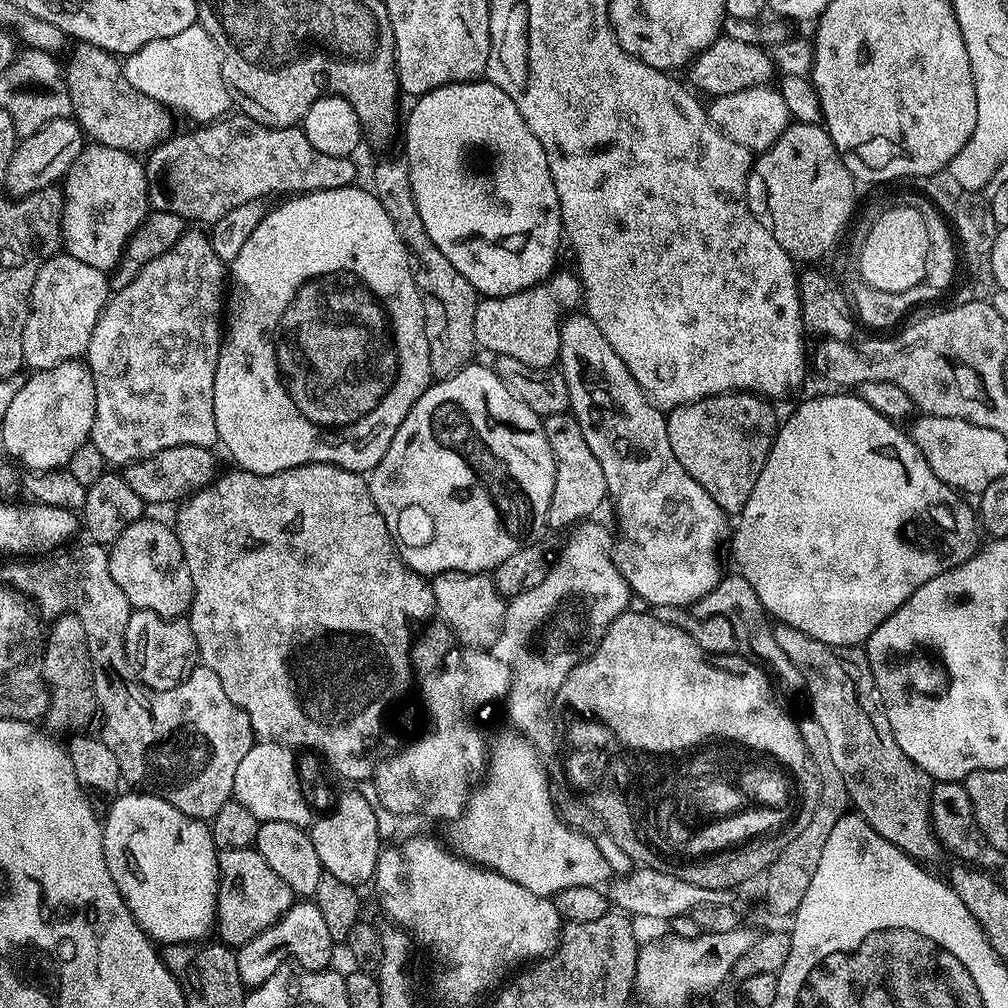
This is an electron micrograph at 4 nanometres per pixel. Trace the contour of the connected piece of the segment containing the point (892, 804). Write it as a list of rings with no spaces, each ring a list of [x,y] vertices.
[[[787,626],[777,631],[775,635],[778,646],[793,660],[793,664],[800,672],[806,666],[818,666],[820,672],[824,672],[826,678],[830,678],[830,680],[804,680],[804,682],[810,682],[806,695],[812,699],[811,719],[818,726],[822,726],[822,734],[826,734],[826,742],[830,742],[830,758],[834,762],[834,767],[838,769],[838,774],[842,774],[842,782],[846,782],[851,807],[860,813],[860,817],[875,832],[882,834],[886,842],[898,846],[898,850],[905,852],[910,859],[917,862],[938,859],[942,856],[942,845],[932,830],[932,815],[930,814],[934,781],[913,760],[906,758],[906,754],[902,754],[902,746],[894,742],[894,734],[888,723],[881,723],[879,732],[875,722],[868,717],[868,712],[860,701],[860,687],[863,684],[873,683],[865,649],[853,646],[837,650],[831,644],[818,642],[818,638],[810,638],[805,632],[799,632],[797,628]]]

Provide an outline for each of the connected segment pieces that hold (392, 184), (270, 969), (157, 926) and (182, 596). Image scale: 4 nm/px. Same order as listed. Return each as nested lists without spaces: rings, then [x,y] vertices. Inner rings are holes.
[[[380,160],[372,168],[372,184],[370,190],[382,202],[382,210],[386,210],[390,222],[394,222],[394,230],[402,238],[408,248],[409,257],[414,265],[416,285],[427,297],[426,304],[426,342],[430,346],[430,370],[436,380],[445,380],[462,370],[473,359],[472,351],[477,351],[474,334],[474,310],[478,303],[478,293],[454,266],[430,242],[430,234],[426,234],[426,226],[422,226],[422,217],[418,214],[418,202],[414,202],[414,190],[410,186],[410,174],[407,163],[400,160]]]
[[[296,902],[292,909],[278,922],[274,922],[262,934],[250,938],[250,942],[239,945],[235,949],[238,962],[238,974],[242,982],[249,988],[257,988],[270,974],[289,963],[293,956],[295,963],[309,972],[318,972],[329,967],[332,960],[334,941],[326,921],[322,918],[322,910],[318,910],[315,902]]]
[[[139,790],[128,791],[132,792],[117,795],[111,801],[108,817],[105,815],[102,820],[110,878],[114,878],[114,886],[118,886],[140,929],[153,941],[161,945],[203,941],[207,937],[204,935],[213,931],[216,922],[216,895],[220,885],[220,858],[212,841],[212,829],[205,821],[182,814],[182,810],[170,806],[170,802],[160,796]]]
[[[141,518],[134,522],[108,548],[110,578],[126,594],[133,609],[150,610],[159,616],[180,618],[192,607],[192,579],[184,565],[180,539],[160,520]]]

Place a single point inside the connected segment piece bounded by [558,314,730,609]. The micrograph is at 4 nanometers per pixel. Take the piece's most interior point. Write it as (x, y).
(667, 551)

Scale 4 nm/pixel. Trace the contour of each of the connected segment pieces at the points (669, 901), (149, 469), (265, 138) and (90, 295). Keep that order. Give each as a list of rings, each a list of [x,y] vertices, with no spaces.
[[[643,866],[609,880],[606,895],[613,909],[629,917],[649,916],[652,920],[663,920],[663,922],[690,914],[698,906],[727,904],[730,900],[729,890],[705,890],[703,886],[694,886],[694,882],[682,882],[682,878],[678,878],[675,871],[654,870]]]
[[[170,446],[145,460],[132,461],[123,469],[122,475],[126,478],[130,490],[134,490],[134,494],[138,494],[138,498],[142,498],[145,505],[175,505],[191,496],[193,492],[207,488],[216,479],[218,467],[216,468],[214,453],[212,448],[202,446]]]
[[[243,114],[225,115],[203,126],[193,127],[193,132],[173,134],[156,145],[146,156],[148,173],[148,202],[155,211],[168,211],[180,215],[186,222],[208,220],[215,222],[222,214],[230,214],[234,206],[246,202],[263,201],[271,192],[303,194],[318,190],[350,188],[357,183],[356,164],[352,156],[322,154],[306,142],[303,127],[271,128]]]
[[[57,254],[45,260],[34,278],[26,326],[22,330],[22,354],[25,365],[29,369],[32,367],[32,370],[39,370],[53,368],[67,360],[81,359],[88,351],[94,326],[102,314],[104,305],[108,303],[109,295],[109,277],[94,270],[94,266],[86,266],[86,262],[78,262],[78,258],[67,254]]]

